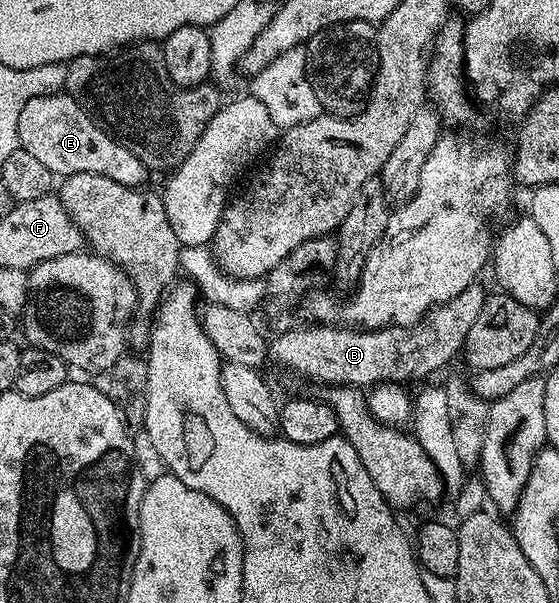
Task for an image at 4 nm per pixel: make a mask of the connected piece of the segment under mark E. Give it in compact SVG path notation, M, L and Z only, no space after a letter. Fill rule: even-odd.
M54 93L31 97L19 113L17 142L20 150L32 153L38 161L43 161L54 176L64 177L75 173L99 173L111 177L128 187L140 188L147 175L147 169L135 153L118 143L85 108L77 104L68 93Z

